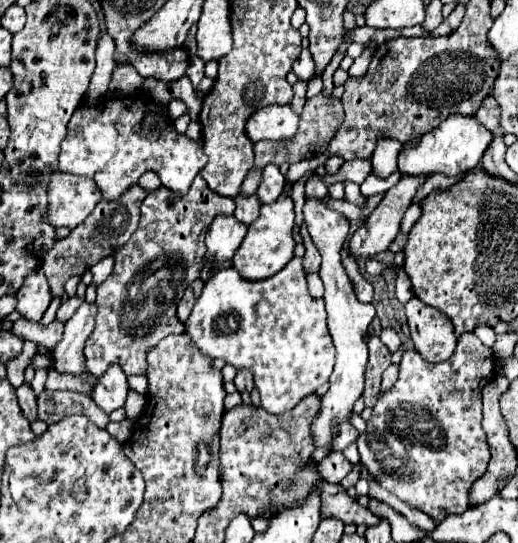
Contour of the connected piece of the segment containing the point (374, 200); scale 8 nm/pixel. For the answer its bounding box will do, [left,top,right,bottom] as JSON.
[325,194,385,222]

